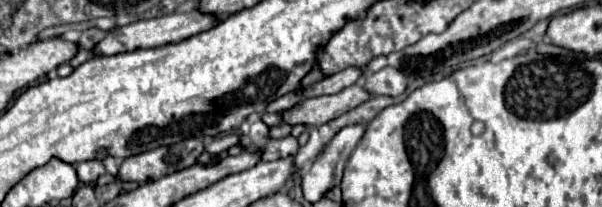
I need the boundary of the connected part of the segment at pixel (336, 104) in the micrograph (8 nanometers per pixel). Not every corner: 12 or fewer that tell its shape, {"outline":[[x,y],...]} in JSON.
{"outline":[[360,85],[302,99],[284,111],[290,125],[332,121],[370,99]]}

